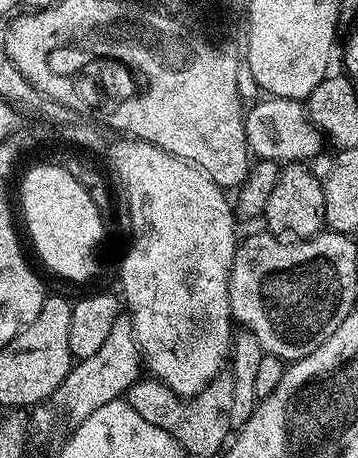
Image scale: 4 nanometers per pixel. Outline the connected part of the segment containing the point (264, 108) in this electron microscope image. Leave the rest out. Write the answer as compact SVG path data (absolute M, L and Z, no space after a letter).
M268 96L261 100L264 101L247 109L244 118L249 151L257 159L274 159L281 164L305 163L321 152L323 133L308 121L307 107L299 99Z

